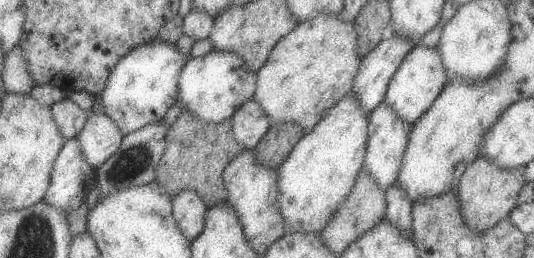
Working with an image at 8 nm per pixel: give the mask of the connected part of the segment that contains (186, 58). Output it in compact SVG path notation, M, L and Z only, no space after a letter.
M161 37L136 48L115 68L102 94L106 112L128 135L148 124L164 120L164 116L180 100L180 80L191 58L191 55L180 52L177 44L162 40Z

